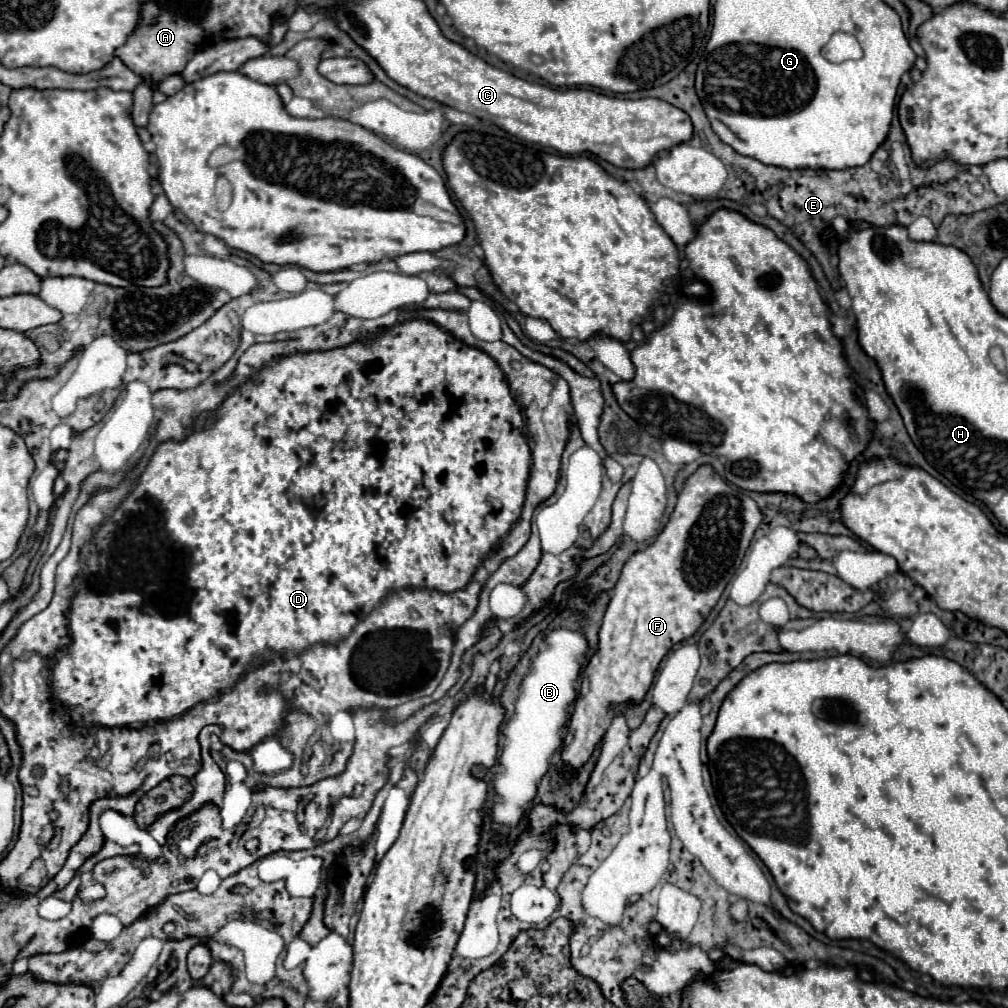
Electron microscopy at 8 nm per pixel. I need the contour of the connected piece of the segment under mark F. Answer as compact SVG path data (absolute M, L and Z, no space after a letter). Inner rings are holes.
M701 466L685 482L683 490L679 492L677 506L657 540L645 550L635 552L627 560L613 588L613 596L599 630L599 648L581 672L579 698L575 700L575 708L567 726L567 736L561 746L561 762L569 778L575 778L575 770L583 768L589 762L595 746L603 740L613 718L619 714L621 704L641 704L653 684L655 672L665 654L675 644L691 638L705 622L713 606L719 602L727 582L731 580L731 574L739 568L761 520L763 514L759 512L757 504L743 490L719 478L711 466Z

